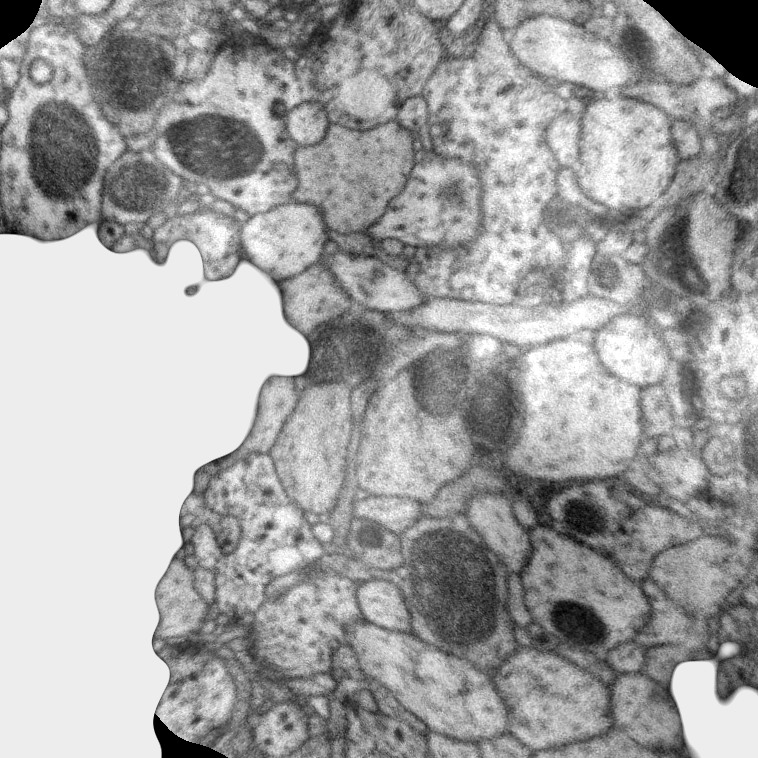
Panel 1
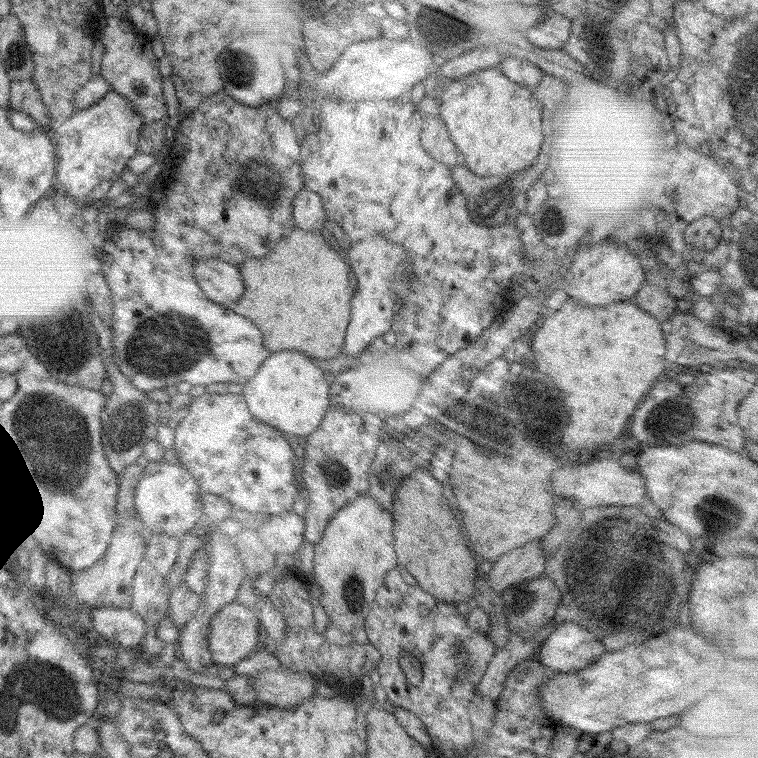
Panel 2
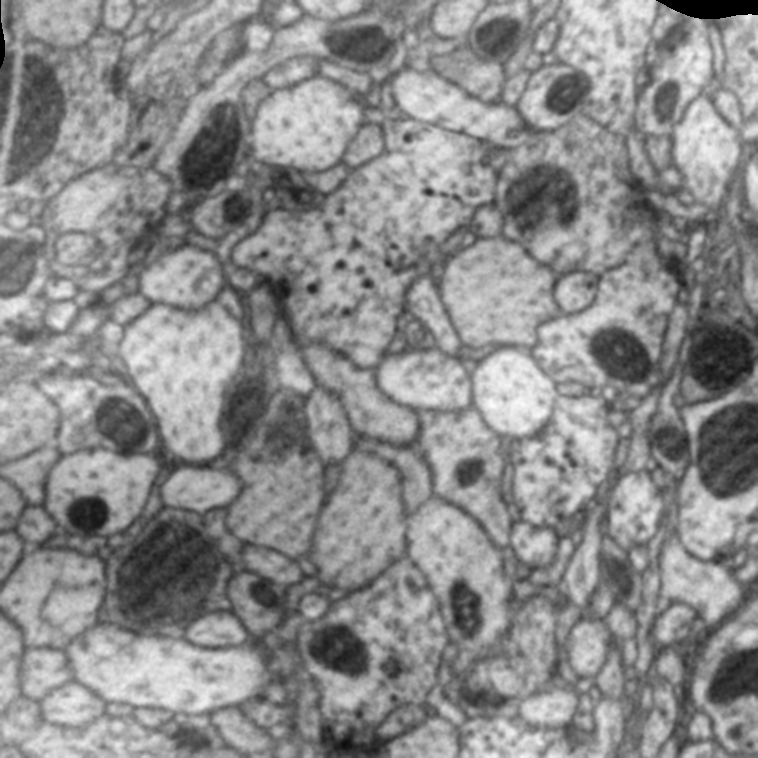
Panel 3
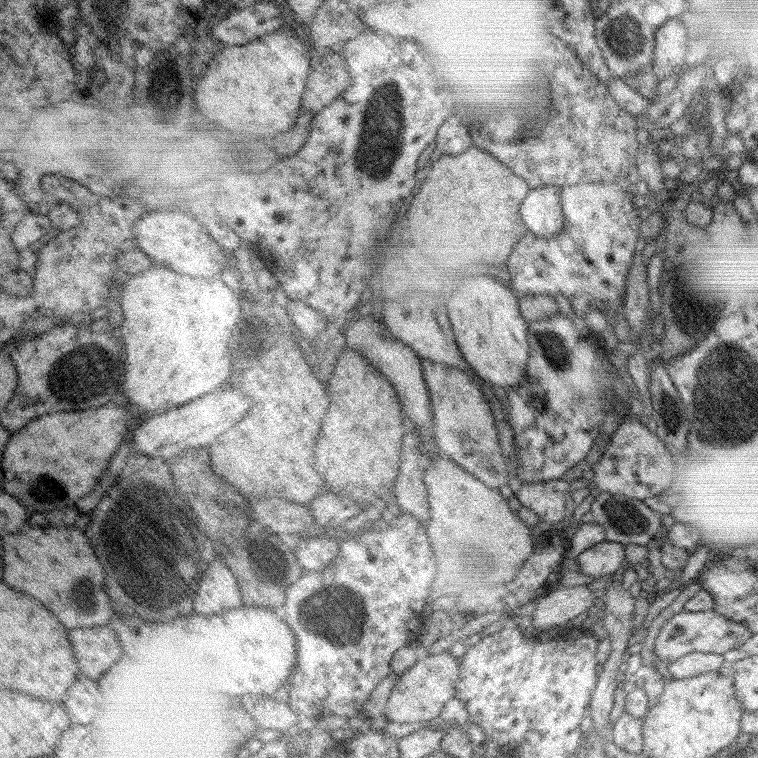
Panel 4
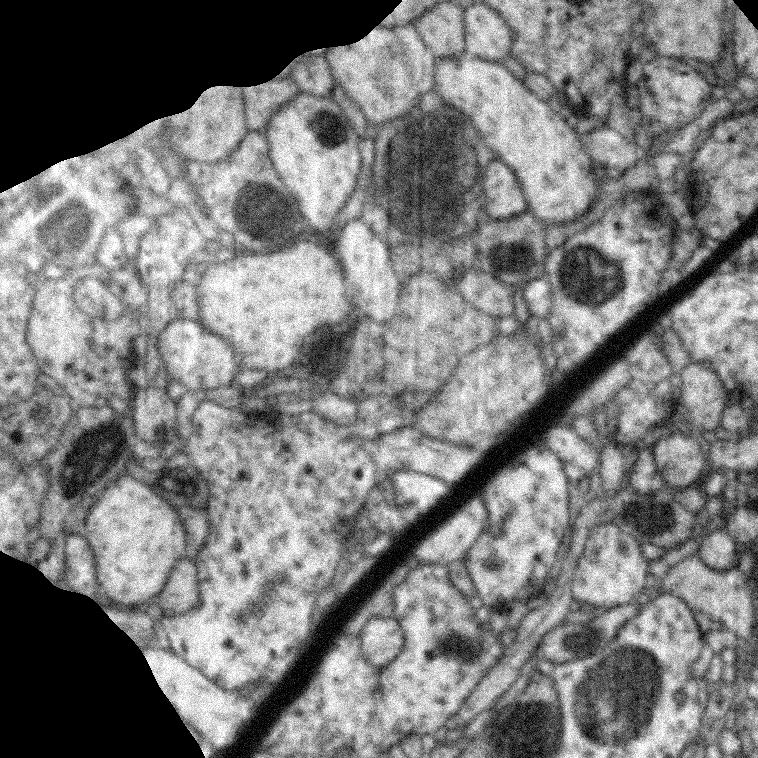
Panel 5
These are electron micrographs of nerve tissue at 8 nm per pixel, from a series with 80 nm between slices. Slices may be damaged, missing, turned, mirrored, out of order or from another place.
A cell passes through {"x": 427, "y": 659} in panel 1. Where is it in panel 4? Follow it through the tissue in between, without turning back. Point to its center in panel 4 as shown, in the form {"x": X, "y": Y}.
{"x": 257, "y": 650}

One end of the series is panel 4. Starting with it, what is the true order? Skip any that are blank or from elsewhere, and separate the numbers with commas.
4, 5, 3, 2, 1

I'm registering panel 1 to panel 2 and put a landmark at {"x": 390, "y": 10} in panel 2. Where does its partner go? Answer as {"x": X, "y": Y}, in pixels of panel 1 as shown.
{"x": 599, "y": 7}

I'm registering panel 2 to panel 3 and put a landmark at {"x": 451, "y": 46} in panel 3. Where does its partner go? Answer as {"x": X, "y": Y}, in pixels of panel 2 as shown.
{"x": 353, "y": 11}

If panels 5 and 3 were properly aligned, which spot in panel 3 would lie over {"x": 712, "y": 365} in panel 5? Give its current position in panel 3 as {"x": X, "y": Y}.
{"x": 540, "y": 731}

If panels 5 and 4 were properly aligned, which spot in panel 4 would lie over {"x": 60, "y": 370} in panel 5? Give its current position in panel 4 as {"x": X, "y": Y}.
{"x": 77, "y": 115}

